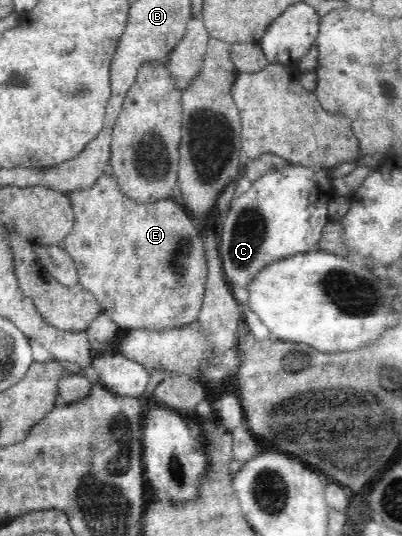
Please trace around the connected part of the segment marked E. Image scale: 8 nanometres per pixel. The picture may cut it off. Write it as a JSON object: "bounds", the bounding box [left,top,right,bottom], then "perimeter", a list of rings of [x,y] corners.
{"bounds":[64,170,208,331],"perimeter":[[[109,170],[89,188],[69,191],[68,197],[74,212],[74,228],[64,239],[64,249],[79,271],[80,284],[99,301],[102,313],[127,331],[164,331],[195,324],[204,304],[208,280],[207,257],[199,228],[182,204],[171,198],[135,203],[121,191],[115,175],[111,175]]]}

